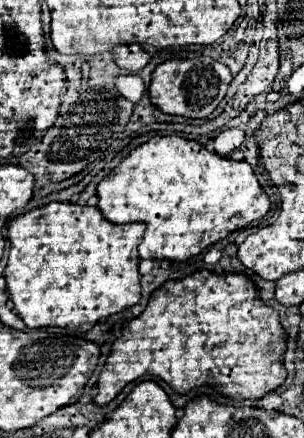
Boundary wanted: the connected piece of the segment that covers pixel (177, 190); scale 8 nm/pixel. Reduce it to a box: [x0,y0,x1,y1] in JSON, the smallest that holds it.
[98,136,270,262]

